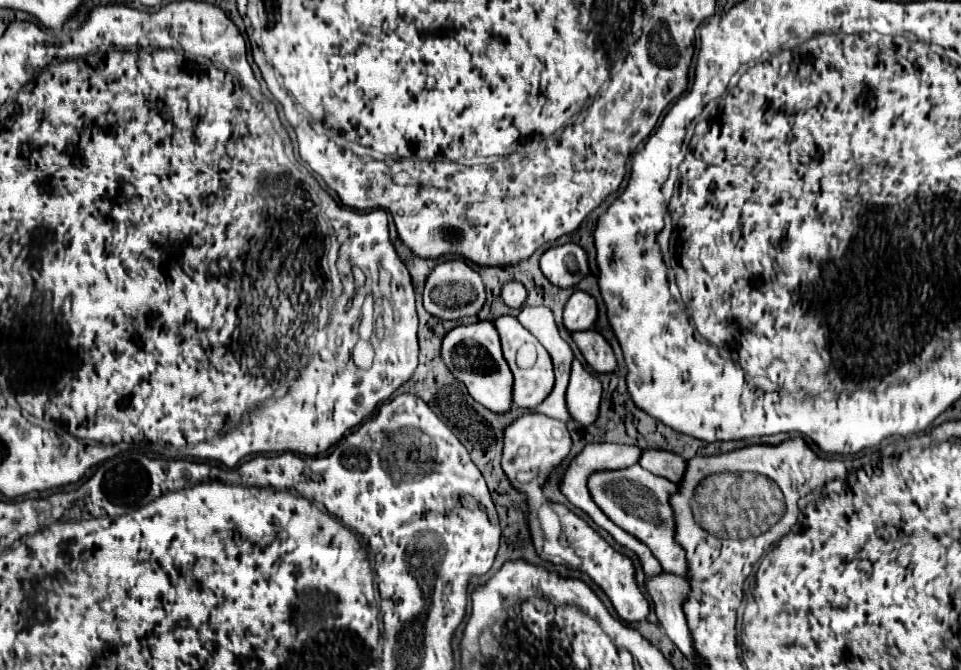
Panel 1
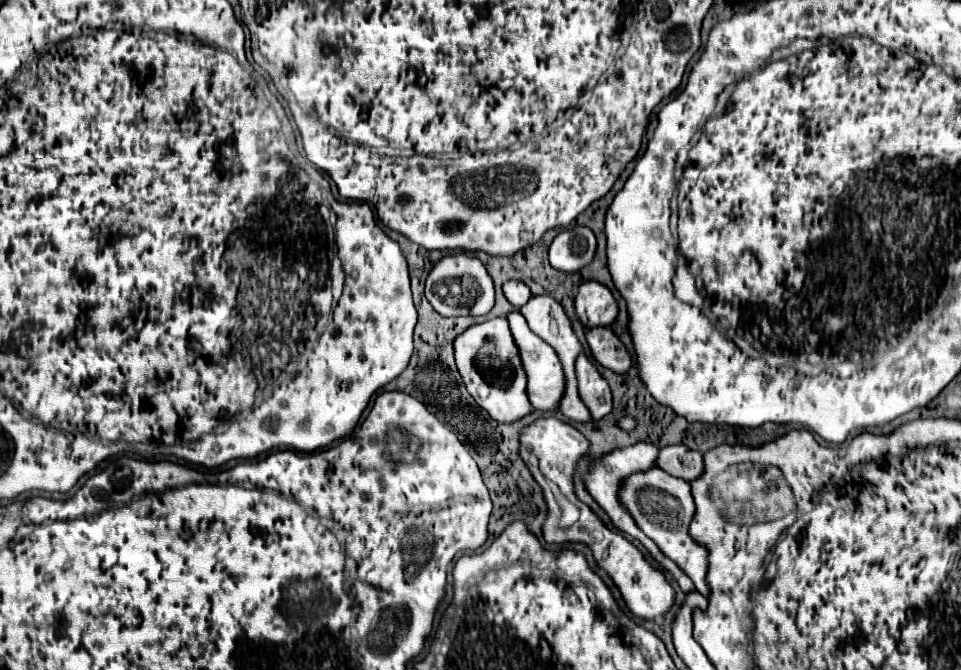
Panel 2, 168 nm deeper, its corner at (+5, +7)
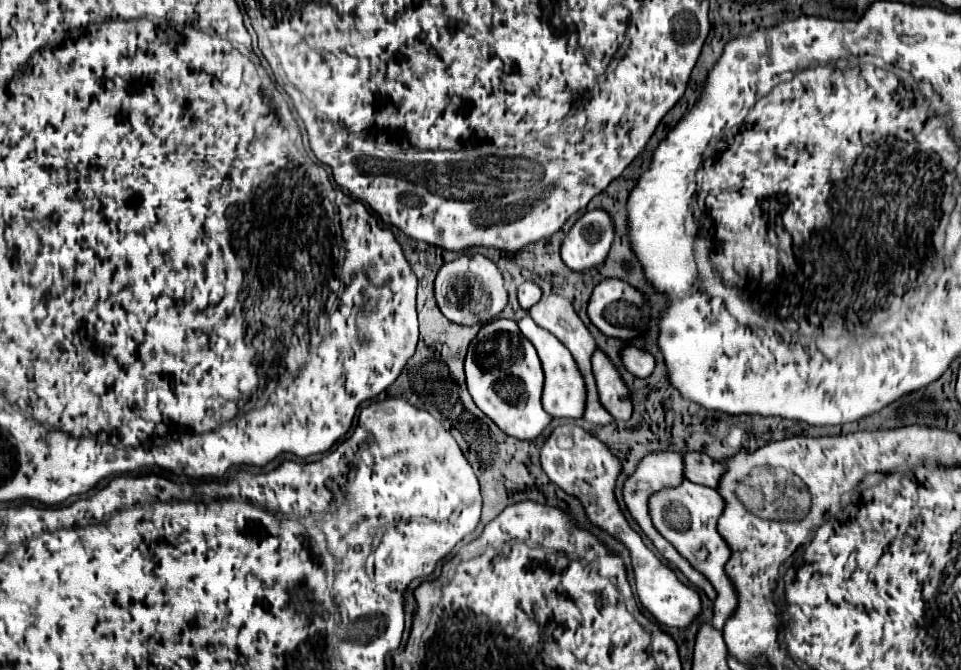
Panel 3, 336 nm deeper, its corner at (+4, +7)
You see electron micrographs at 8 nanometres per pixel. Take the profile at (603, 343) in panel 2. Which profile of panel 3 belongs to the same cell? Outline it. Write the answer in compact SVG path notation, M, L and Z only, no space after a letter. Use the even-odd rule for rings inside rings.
M621 347L619 349L619 357L625 365L625 369L629 369L629 373L633 373L635 377L649 377L653 367L655 367L655 359L651 353L647 353L645 349L639 347Z

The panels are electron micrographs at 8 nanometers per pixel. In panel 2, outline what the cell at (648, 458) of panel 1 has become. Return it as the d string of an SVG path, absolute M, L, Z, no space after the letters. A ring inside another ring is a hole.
M672 445L672 447L660 449L656 465L664 469L666 473L686 479L686 481L694 481L704 473L702 453L692 451L684 445Z

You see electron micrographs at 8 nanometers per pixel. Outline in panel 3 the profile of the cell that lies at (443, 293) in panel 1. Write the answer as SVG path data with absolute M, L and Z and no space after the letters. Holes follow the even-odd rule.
M463 255L443 265L435 279L435 299L441 313L459 325L485 323L507 305L507 291L497 265L483 255Z

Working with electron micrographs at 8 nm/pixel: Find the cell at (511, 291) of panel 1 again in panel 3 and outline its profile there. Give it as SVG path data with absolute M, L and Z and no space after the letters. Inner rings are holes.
M525 281L523 285L519 285L519 289L517 289L517 299L519 299L519 305L527 311L529 307L533 307L539 299L541 299L541 295L543 295L543 291L535 285L535 283L529 283L529 281Z

